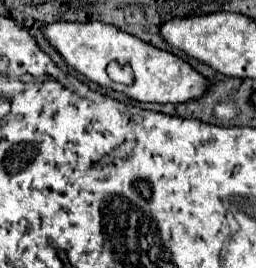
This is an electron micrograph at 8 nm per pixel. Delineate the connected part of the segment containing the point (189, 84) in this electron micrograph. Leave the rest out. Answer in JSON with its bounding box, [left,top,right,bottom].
[41,22,209,104]

